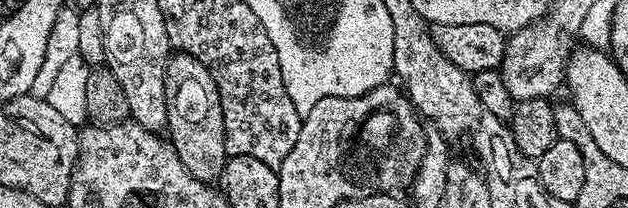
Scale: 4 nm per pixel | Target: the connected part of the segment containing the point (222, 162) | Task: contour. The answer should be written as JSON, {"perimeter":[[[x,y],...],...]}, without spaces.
{"perimeter":[[[175,51],[168,62],[168,70],[164,80],[166,91],[166,127],[170,144],[176,150],[180,162],[192,174],[192,178],[200,178],[200,182],[214,184],[221,181],[222,172],[226,169],[227,155],[225,150],[225,122],[224,110],[222,109],[220,90],[213,81],[208,67],[190,56],[186,52]]]}

